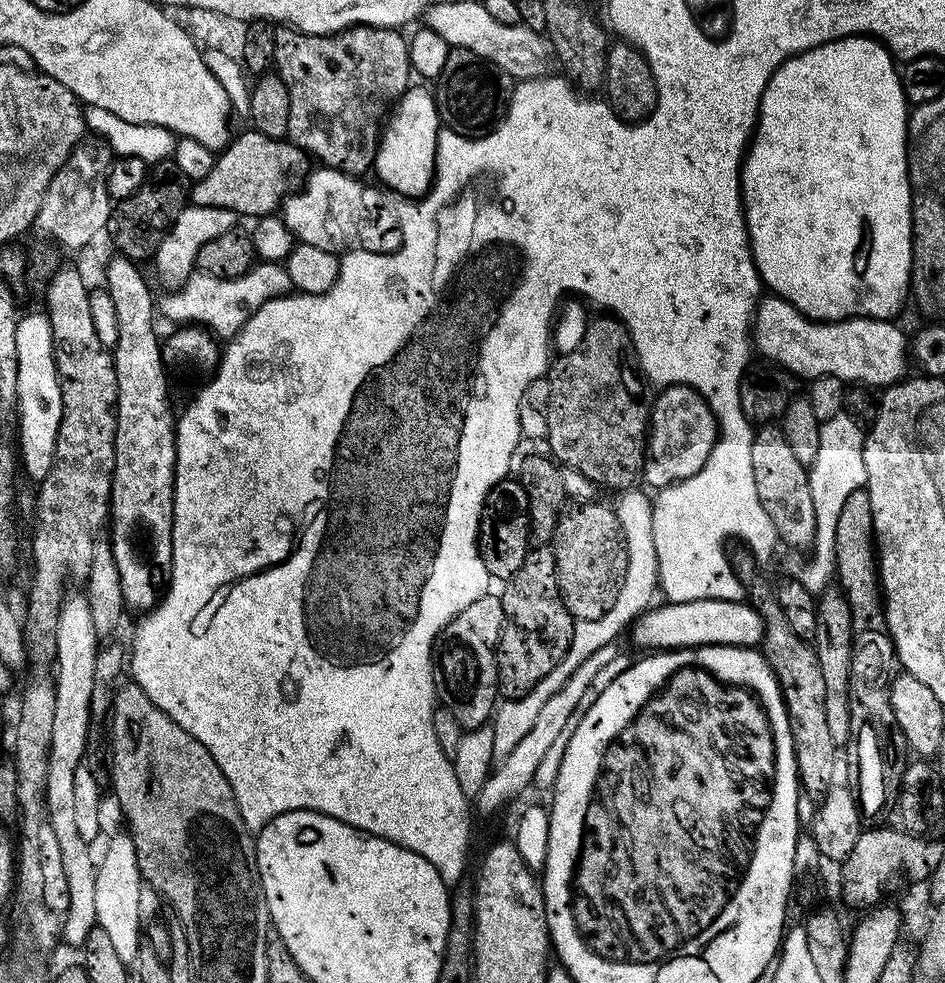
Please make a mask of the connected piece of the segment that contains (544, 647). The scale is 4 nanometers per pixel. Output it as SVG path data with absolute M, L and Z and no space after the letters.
M529 547L522 566L503 588L499 597L504 611L504 628L496 643L498 692L505 700L517 700L534 690L534 686L562 662L562 654L566 654L572 641L574 621L556 585L556 559L551 547Z

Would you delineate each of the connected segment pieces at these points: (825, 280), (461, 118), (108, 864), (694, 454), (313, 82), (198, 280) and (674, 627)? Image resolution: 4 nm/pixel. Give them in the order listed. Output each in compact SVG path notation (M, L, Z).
M867 34L862 36L843 36L841 40L831 40L829 44L819 44L817 48L811 48L809 52L800 52L791 56L770 78L766 90L760 99L760 115L756 117L754 135L744 154L744 162L740 166L740 195L744 198L744 221L748 227L748 245L752 251L752 260L760 275L763 287L769 293L781 296L786 302L790 302L804 316L811 316L814 320L827 322L830 320L848 320L851 316L869 316L871 320L892 320L895 312L904 304L904 295L907 297L910 292L910 281L912 278L912 197L914 185L908 179L908 146L910 137L908 134L908 118L910 105L904 98L904 88L900 85L900 73L897 61L891 52L884 47L879 39Z
M449 47L446 66L434 81L437 114L443 127L463 136L485 135L500 123L508 111L513 85L504 84L505 77L487 60L465 48Z
M119 830L110 835L108 851L103 860L97 863L94 908L97 927L104 929L116 947L118 958L124 964L134 966L139 963L142 947L142 928L140 932L140 916L142 914L142 886L144 879L140 874L137 862L137 850L134 848L132 836L127 831Z
M671 384L668 388L660 388L657 393L650 404L642 473L643 483L648 483L647 487L652 490L668 488L679 480L694 478L694 474L706 466L706 458L710 458L710 450L714 450L718 439L716 415L695 390Z
M287 26L281 27L274 36L273 58L275 60L275 75L282 78L286 90L290 94L290 122L288 123L287 139L297 144L304 152L307 152L313 161L320 160L316 162L319 162L325 168L333 168L339 172L346 173L347 176L363 177L363 172L366 171L367 168L369 171L376 160L376 150L382 135L382 125L385 123L390 109L410 87L410 81L414 76L412 63L410 62L410 54L408 53L408 40L405 39L405 37L400 37L400 35L401 33L394 28L357 26L355 28L348 28L345 32L335 32L332 36L311 36L305 32L297 32L294 28Z
M256 262L253 263L248 275L240 276L237 280L220 280L216 276L193 274L179 290L168 294L164 301L159 301L158 308L163 319L165 316L166 319L173 320L176 326L203 326L213 337L227 342L238 334L238 330L242 330L244 321L251 318L252 313L259 310L266 301L273 300L275 296L289 295L292 287L291 278L283 263Z
M695 599L694 602L662 604L662 607L649 609L632 626L635 642L648 649L675 650L678 648L696 648L702 645L734 645L739 648L757 647L764 638L765 619L745 601L726 599Z

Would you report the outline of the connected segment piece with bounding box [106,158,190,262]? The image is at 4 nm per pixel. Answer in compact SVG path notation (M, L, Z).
M165 158L153 163L142 186L138 186L130 198L119 201L113 207L109 214L106 236L112 239L115 251L126 259L133 262L151 261L189 200L190 181L186 174L182 174L182 170L178 170L175 160Z

